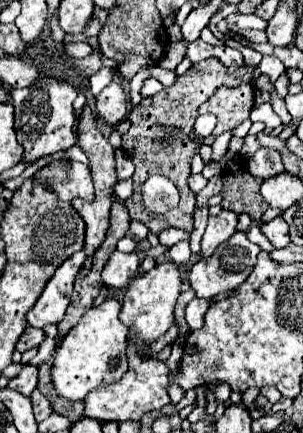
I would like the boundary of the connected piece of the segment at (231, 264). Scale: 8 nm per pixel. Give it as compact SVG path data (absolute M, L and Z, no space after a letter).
M236 232L230 240L222 242L222 246L218 246L218 250L208 260L196 262L190 270L188 282L190 282L190 288L194 290L196 298L214 298L220 292L238 288L250 276L250 270L254 268L258 252L260 252L260 248L256 244L252 244L244 232Z

